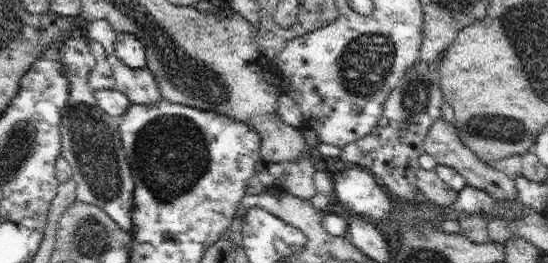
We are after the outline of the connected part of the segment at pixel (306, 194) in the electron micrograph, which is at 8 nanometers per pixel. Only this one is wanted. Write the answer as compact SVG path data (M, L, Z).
M309 156L302 157L299 161L280 161L280 165L286 169L286 179L282 186L287 193L296 195L300 199L312 199L316 195L316 186L314 185L313 158Z

